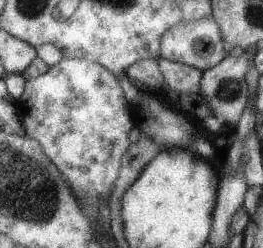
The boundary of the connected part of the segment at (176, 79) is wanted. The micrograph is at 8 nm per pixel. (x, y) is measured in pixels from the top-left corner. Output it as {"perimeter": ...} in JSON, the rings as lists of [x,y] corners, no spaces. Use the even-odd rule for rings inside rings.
{"perimeter":[[[159,59],[159,69],[164,77],[165,90],[200,94],[203,72],[193,66]]]}

